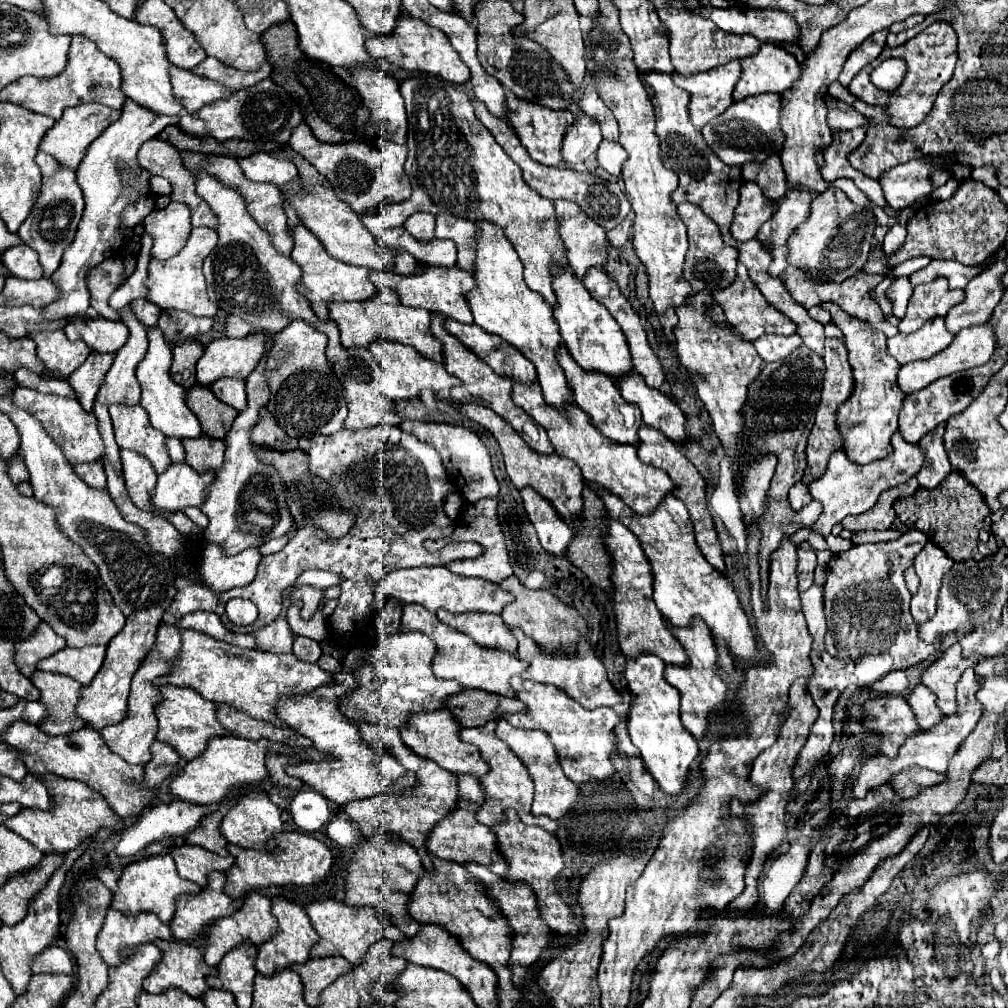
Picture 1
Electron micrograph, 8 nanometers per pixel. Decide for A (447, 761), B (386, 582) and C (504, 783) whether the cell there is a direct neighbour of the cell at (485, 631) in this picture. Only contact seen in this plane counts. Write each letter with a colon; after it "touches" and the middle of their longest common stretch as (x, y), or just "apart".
A: apart
B: touches (468, 611)
C: apart

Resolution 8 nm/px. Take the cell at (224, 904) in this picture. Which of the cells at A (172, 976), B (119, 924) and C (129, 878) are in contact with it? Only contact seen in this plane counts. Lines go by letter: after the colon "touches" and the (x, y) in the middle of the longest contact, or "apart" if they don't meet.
A: touches (182, 940)
B: touches (170, 931)
C: touches (177, 897)

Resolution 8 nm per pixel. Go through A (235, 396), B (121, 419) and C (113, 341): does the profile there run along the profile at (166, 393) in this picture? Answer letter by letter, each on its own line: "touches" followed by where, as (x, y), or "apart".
A: apart
B: touches (150, 422)
C: apart

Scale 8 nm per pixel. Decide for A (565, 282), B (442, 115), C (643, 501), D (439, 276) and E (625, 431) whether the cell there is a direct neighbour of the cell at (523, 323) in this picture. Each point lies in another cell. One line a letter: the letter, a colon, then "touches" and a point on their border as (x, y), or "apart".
A: touches (557, 324)
B: touches (518, 257)
C: touches (551, 403)
D: touches (466, 298)
E: touches (563, 372)

